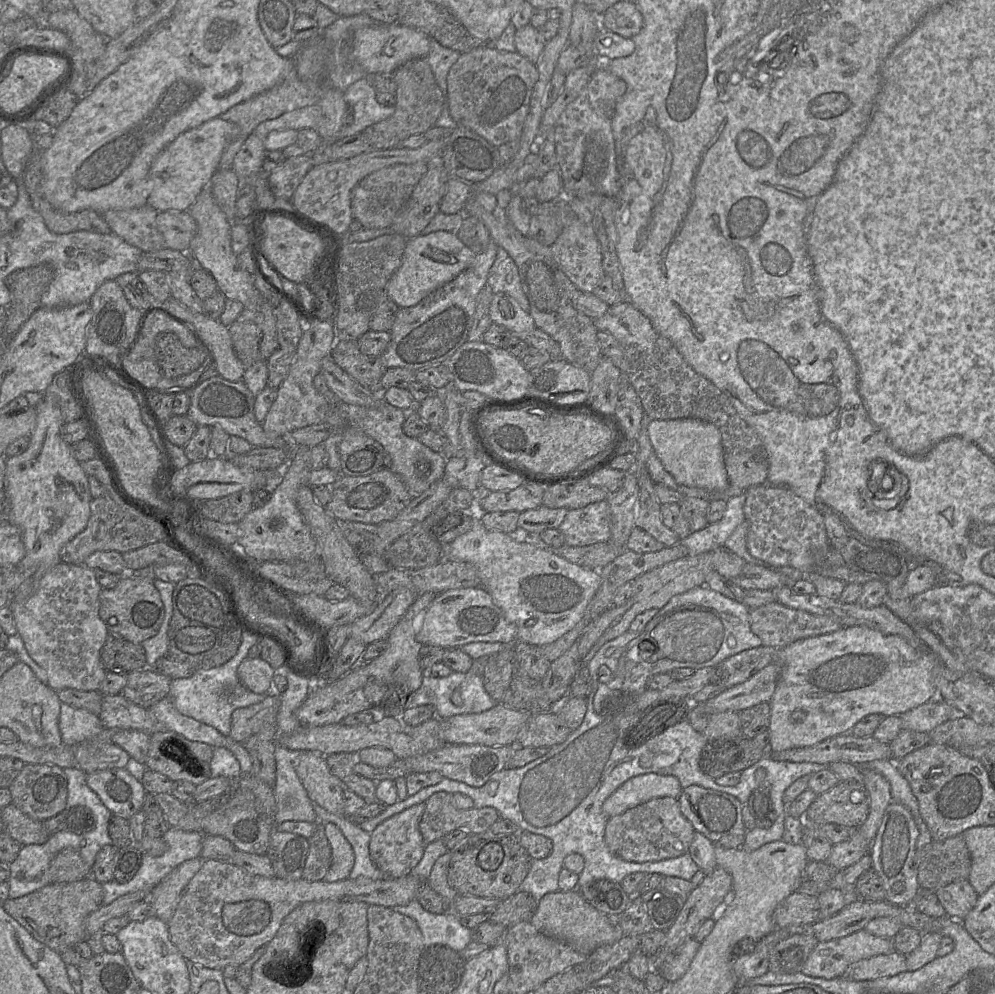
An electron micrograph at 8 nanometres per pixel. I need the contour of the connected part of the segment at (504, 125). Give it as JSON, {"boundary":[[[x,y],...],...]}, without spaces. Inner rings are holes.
{"boundary":[[[484,44],[462,53],[447,77],[451,117],[494,147],[520,139],[538,78],[536,64],[517,51],[504,52],[493,44]]]}

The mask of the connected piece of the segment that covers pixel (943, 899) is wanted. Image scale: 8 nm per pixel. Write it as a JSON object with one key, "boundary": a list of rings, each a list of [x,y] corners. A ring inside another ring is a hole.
{"boundary":[[[968,880],[951,883],[937,889],[935,894],[946,915],[959,921],[973,909],[979,896]]]}

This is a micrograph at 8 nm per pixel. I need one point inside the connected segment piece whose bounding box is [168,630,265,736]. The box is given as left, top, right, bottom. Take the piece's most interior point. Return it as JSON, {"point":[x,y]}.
{"point":[210,696]}

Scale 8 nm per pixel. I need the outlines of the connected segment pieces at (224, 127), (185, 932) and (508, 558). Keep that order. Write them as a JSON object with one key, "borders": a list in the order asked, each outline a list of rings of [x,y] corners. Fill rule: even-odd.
{"borders":[[[[219,117],[180,134],[151,164],[147,177],[147,204],[157,212],[189,211],[200,192],[209,188],[226,146],[237,135],[238,127]]],[[[206,859],[183,890],[176,910],[167,926],[172,943],[185,959],[209,969],[222,970],[228,965],[238,967],[246,962],[258,948],[266,946],[276,935],[285,917],[305,902],[322,900],[358,901],[368,905],[393,908],[407,905],[414,900],[423,882],[424,880],[413,874],[397,879],[372,880],[358,878],[332,883],[303,879],[292,880],[254,875],[230,861]]],[[[472,509],[474,526],[449,544],[443,544],[443,559],[471,564],[477,571],[483,587],[501,609],[507,621],[516,626],[517,639],[531,645],[553,643],[569,632],[583,618],[588,604],[601,583],[599,570],[583,568],[569,562],[550,549],[542,549],[517,535],[509,535],[484,527],[480,513]]]]}

